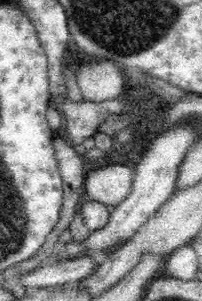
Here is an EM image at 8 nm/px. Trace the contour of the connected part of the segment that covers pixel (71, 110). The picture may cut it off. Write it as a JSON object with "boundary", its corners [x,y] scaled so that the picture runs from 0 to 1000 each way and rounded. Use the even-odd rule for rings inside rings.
{"boundary":[[[312,326],[297,352],[312,355],[317,419],[332,422],[351,458],[391,478],[480,442],[480,399],[579,375],[579,336],[550,332],[500,342],[411,332],[371,342],[342,326]]]}

